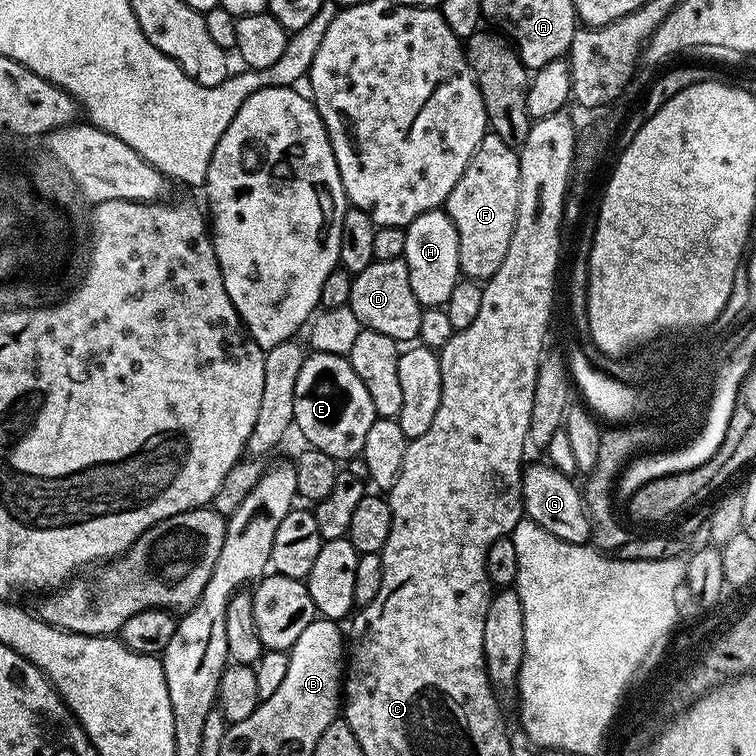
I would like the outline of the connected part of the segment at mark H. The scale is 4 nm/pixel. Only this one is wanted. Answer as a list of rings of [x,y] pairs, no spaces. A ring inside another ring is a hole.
[[[435,208],[426,214],[418,214],[404,233],[406,250],[402,258],[406,262],[406,270],[410,270],[410,287],[414,289],[414,298],[418,298],[421,309],[443,308],[454,286],[462,278],[458,262],[458,230],[454,222],[447,211]]]

